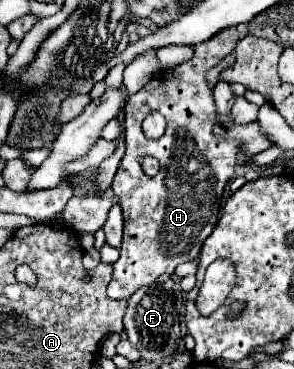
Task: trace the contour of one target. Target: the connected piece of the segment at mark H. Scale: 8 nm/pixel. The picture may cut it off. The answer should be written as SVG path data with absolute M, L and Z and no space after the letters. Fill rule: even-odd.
M228 27L210 37L210 41L198 43L194 47L194 57L174 69L158 71L134 97L128 99L124 113L124 135L126 135L126 155L120 161L118 173L112 183L114 195L120 199L120 207L124 213L124 239L120 245L120 259L114 263L114 275L108 285L110 299L128 299L140 287L154 283L160 275L170 275L180 263L192 261L198 257L206 237L212 233L218 221L220 199L226 183L236 171L236 159L240 153L240 145L234 139L222 139L214 133L214 125L218 125L218 111L214 103L214 93L206 81L208 71L220 63L222 57L234 51L238 41L238 29ZM160 111L166 117L166 133L160 139L148 139L142 133L142 121L146 113ZM154 157L160 161L160 171L156 177L148 177L142 171L140 159Z

